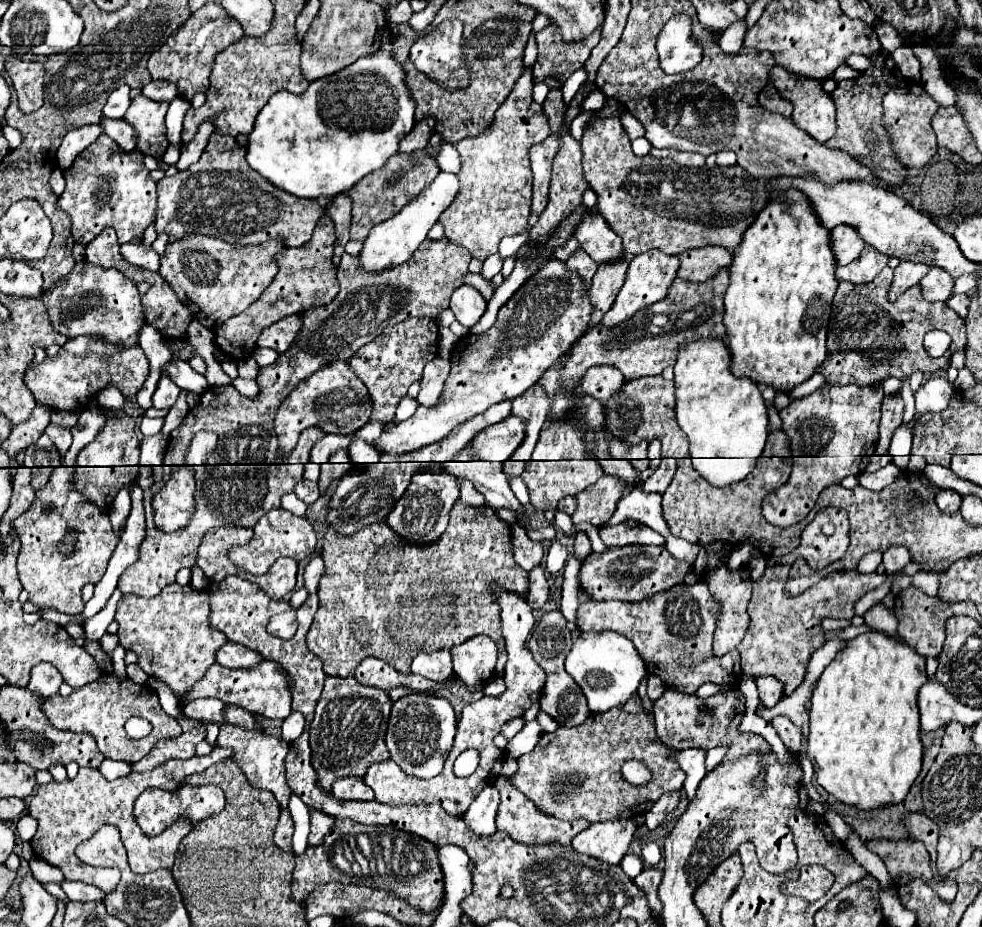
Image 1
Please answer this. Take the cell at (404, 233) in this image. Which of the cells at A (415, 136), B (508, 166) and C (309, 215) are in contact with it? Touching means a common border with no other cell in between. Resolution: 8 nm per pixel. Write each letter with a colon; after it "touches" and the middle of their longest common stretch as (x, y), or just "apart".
A: apart
B: touches (455, 196)
C: apart

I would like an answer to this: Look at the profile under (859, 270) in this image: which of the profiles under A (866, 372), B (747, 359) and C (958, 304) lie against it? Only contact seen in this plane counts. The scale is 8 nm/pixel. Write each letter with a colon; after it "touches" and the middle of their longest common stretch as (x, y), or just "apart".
A: touches (865, 282)
B: touches (834, 274)
C: apart

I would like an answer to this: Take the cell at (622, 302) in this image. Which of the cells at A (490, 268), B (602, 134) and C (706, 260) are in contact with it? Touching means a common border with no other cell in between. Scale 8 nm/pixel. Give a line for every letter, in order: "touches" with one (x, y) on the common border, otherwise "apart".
A: apart
B: touches (652, 249)
C: touches (679, 265)

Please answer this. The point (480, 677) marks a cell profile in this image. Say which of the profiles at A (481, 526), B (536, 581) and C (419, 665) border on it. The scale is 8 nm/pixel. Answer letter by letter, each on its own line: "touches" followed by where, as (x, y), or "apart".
A: touches (492, 642)
B: apart
C: touches (452, 663)

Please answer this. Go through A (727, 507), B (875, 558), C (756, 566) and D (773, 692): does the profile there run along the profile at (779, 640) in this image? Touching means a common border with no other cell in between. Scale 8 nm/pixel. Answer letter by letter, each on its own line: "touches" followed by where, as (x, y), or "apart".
A: touches (781, 555)
B: touches (864, 573)
C: touches (763, 570)
D: touches (776, 678)

